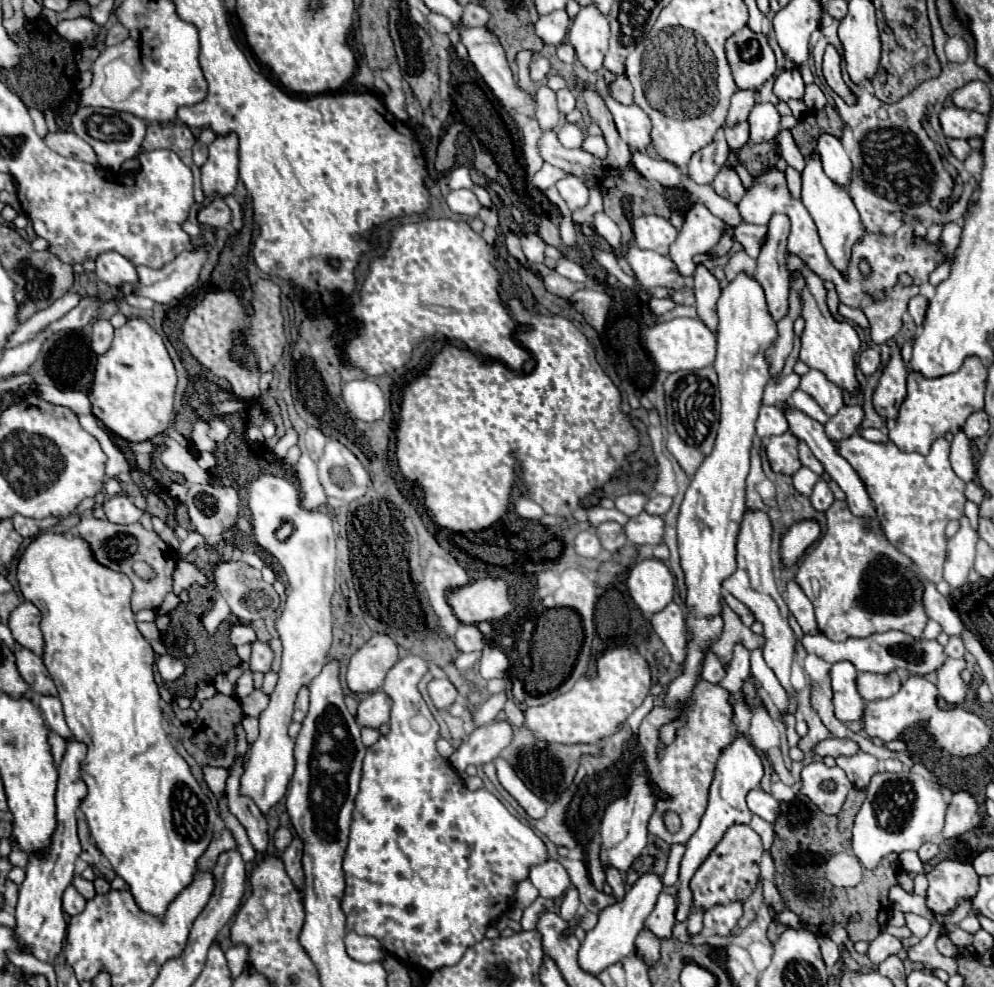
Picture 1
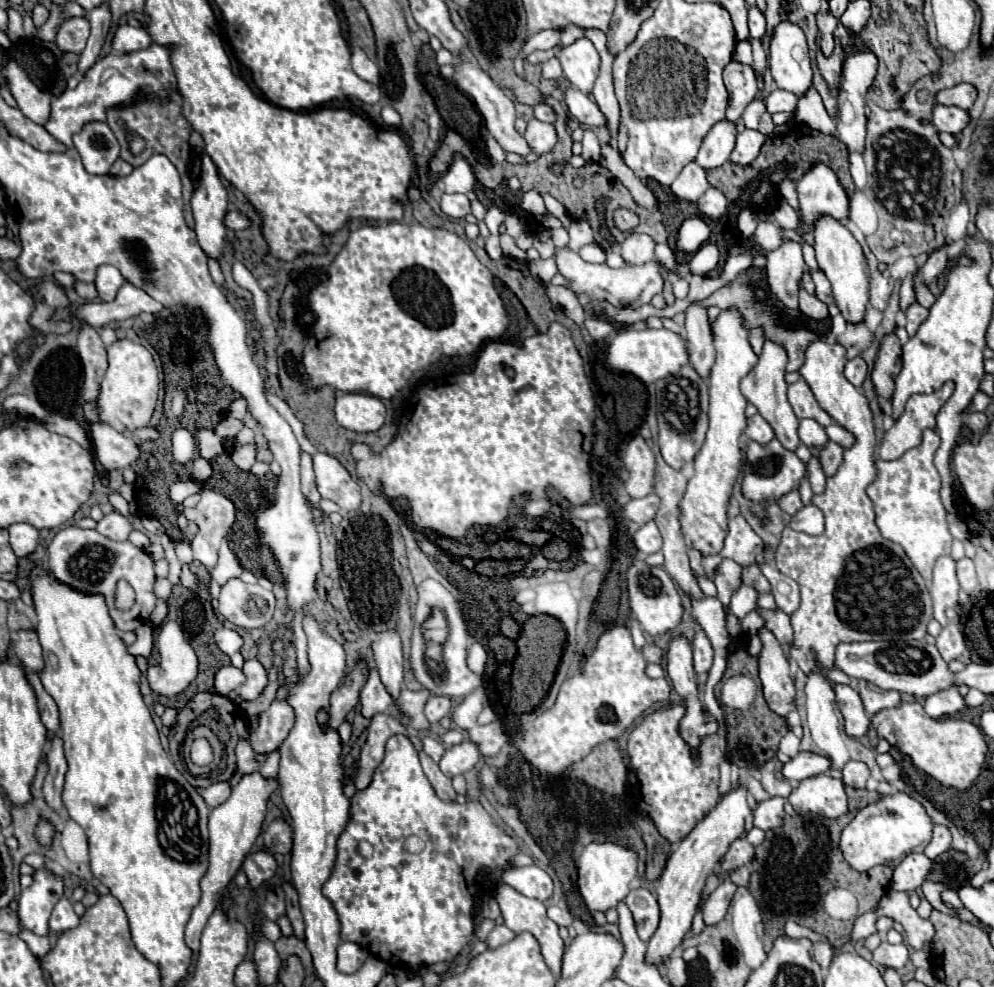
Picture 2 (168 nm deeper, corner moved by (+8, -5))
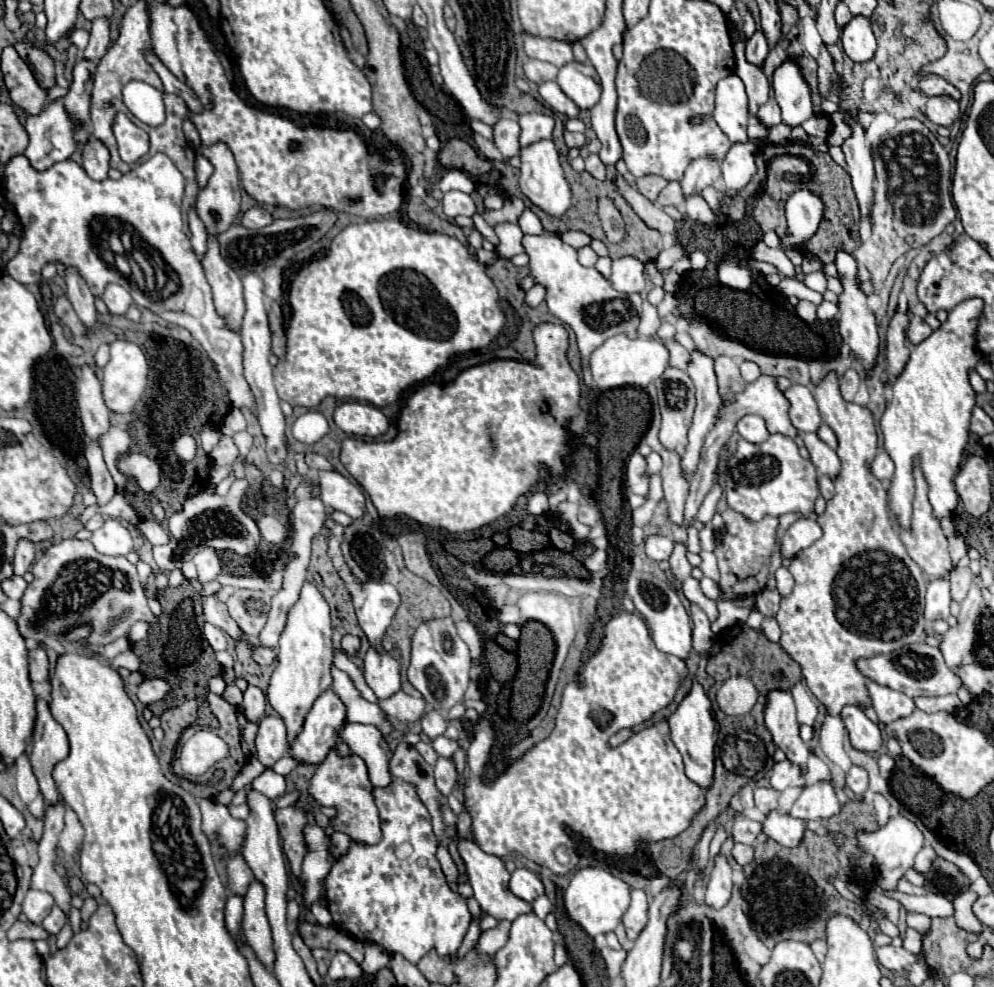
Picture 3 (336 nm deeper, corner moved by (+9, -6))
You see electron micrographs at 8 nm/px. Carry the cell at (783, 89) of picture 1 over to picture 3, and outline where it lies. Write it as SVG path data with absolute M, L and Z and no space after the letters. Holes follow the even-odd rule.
M774 99L766 101L766 105L762 105L758 109L758 121L764 127L774 127L774 125L780 123L780 109L778 109L778 103Z

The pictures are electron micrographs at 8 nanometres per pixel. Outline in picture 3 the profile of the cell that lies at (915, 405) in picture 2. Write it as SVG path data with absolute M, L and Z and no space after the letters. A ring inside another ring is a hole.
M880 453L880 455L872 461L870 471L872 471L872 475L874 475L878 481L888 481L888 479L894 475L894 463L890 461L888 453Z

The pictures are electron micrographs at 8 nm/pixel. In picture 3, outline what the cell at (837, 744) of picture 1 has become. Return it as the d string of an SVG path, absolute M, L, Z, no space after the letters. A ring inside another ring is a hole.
M790 761L776 763L770 773L770 787L776 791L784 791L788 787L804 787L804 777L800 773L800 767Z

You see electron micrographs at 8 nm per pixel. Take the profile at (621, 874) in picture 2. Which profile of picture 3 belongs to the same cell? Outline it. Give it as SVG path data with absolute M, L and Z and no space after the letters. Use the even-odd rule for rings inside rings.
M598 867L578 869L574 877L570 879L568 889L564 891L566 917L578 923L580 929L590 937L598 937L598 935L606 935L614 931L622 915L626 913L628 905L630 905L630 887L622 879L616 879L614 875Z

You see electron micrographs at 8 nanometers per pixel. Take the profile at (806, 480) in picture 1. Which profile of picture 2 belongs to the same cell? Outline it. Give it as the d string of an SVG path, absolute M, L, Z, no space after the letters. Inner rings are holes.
M791 490L791 492L787 492L787 494L783 494L781 498L779 498L779 506L783 508L783 512L787 512L787 514L795 514L795 512L799 512L801 508L803 508L803 502L801 502L801 496L799 496L799 490Z

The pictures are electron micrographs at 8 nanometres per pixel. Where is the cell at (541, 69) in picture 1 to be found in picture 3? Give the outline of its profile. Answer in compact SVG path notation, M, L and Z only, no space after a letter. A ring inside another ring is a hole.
M534 35L524 37L524 51L532 59L548 61L556 67L568 65L572 61L572 45L558 39L542 39Z

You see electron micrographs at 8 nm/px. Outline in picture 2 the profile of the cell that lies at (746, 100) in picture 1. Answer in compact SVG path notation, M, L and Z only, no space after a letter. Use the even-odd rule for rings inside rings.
M727 118L719 120L705 136L695 162L705 170L717 168L723 162L727 162L735 148L735 134L737 134L737 124L731 124Z

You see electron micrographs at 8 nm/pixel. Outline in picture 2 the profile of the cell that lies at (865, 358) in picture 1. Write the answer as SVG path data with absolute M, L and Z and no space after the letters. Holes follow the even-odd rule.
M863 358L847 360L847 364L845 364L845 376L847 376L847 380L849 380L853 386L861 388L861 384L863 384L863 380L865 380L865 376L867 376L867 364L865 364L865 360L863 360Z

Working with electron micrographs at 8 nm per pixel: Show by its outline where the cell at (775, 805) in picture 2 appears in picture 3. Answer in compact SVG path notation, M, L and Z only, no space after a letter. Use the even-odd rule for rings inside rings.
M772 811L770 815L766 815L764 821L764 833L774 839L776 843L784 845L784 847L794 847L802 843L802 837L806 833L806 821L804 819L794 819L790 815L780 815L776 811Z

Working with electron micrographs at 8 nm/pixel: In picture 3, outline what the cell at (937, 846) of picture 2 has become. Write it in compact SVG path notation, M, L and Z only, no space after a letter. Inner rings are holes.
M926 845L926 847L916 855L916 861L914 861L912 869L914 869L914 871L918 871L918 873L922 873L922 875L926 875L926 873L930 871L930 865L932 865L932 861L934 861L934 859L936 859L934 849Z

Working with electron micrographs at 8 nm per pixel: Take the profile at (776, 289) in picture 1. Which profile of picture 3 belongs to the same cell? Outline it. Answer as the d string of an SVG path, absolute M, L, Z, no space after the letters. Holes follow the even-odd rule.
M752 361L740 363L740 373L742 373L742 377L744 377L746 383L752 383L752 381L756 381L756 379L760 377L760 369L758 369L756 363L752 363Z

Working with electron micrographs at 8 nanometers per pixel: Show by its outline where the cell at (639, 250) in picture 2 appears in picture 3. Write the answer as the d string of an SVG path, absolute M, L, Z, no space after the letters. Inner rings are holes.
M620 257L612 263L610 283L620 293L644 293L646 277L644 277L644 263L634 257Z

